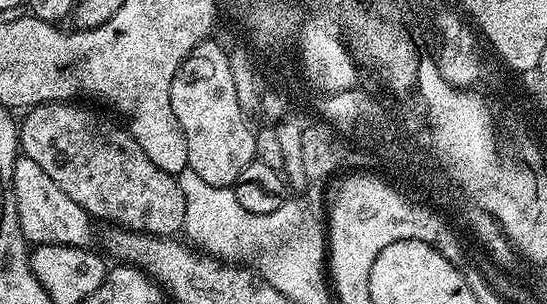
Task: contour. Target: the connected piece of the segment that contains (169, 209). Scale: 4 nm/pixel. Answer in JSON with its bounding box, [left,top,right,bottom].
[20,102,185,236]

